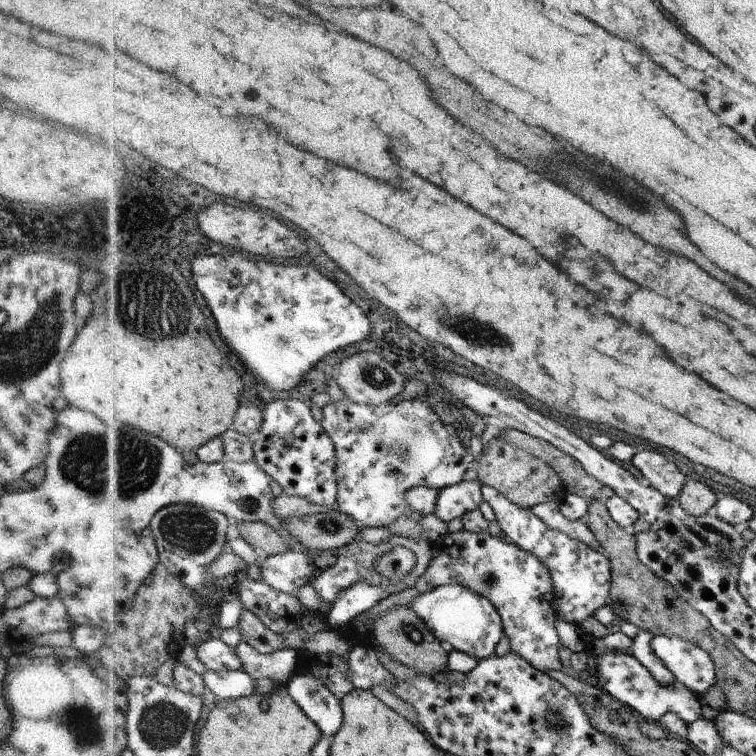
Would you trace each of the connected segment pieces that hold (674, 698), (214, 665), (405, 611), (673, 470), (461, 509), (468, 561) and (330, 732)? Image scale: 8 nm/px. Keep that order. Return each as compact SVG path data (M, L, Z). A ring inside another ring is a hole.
M621 650L602 652L602 654L594 654L593 657L596 658L599 686L610 696L635 710L646 721L659 721L666 712L676 712L688 725L702 718L708 718L706 704L699 700L699 696L694 691L688 690L688 686L684 686L678 680L674 680L674 684L664 688L636 657Z
M213 635L206 642L202 642L198 649L198 658L208 666L209 671L242 670L244 662L236 648L226 644L217 635Z
M403 606L390 608L384 618L380 618L373 630L377 644L384 648L394 661L422 674L444 672L448 664L448 653L437 638L432 638L432 631L427 623L412 608Z
M642 450L632 458L633 465L643 474L643 481L668 498L679 496L686 476L672 460L666 460L660 452Z
M480 481L460 482L439 490L439 500L434 515L448 524L450 520L461 518L463 514L478 509L480 503L484 501L482 487Z
M486 529L480 534L462 530L448 532L436 543L435 557L427 572L413 586L420 593L434 590L438 586L460 583L487 598L502 616L503 629L510 642L510 652L520 655L536 670L558 670L558 648L563 641L556 626L552 600L555 585L551 570L535 554L522 550L505 536L494 538Z
M293 675L287 683L296 702L323 730L323 736L333 738L342 730L345 720L343 702L320 678Z

